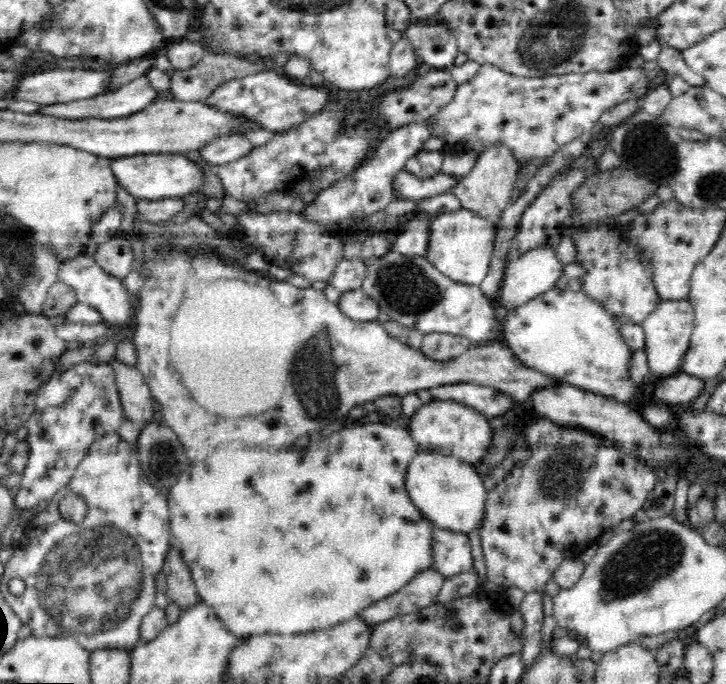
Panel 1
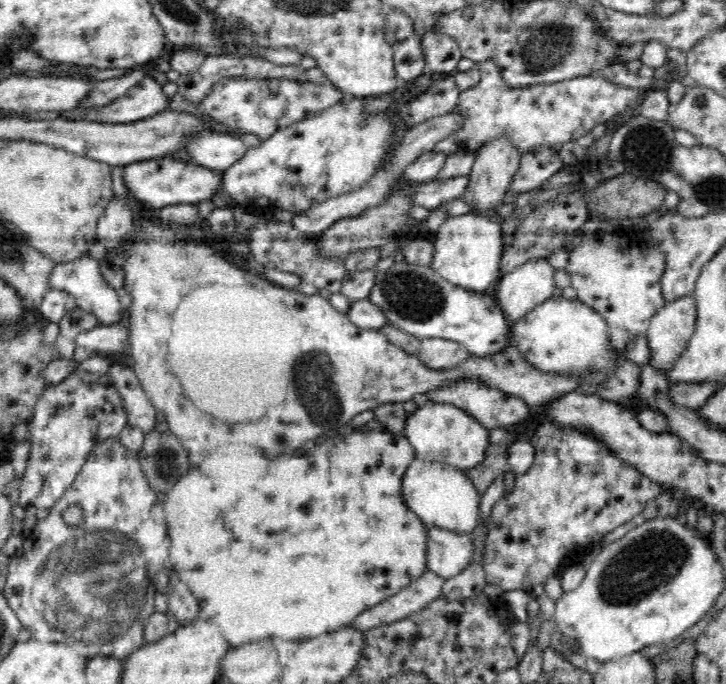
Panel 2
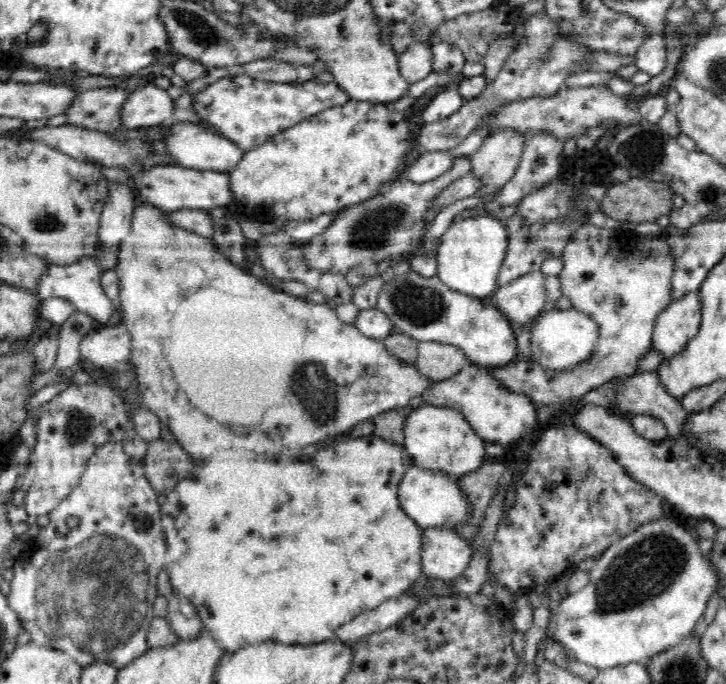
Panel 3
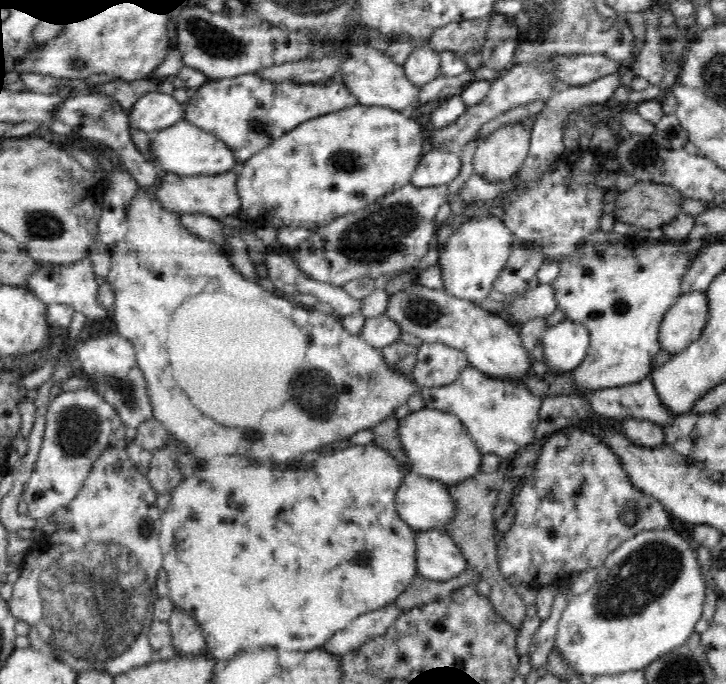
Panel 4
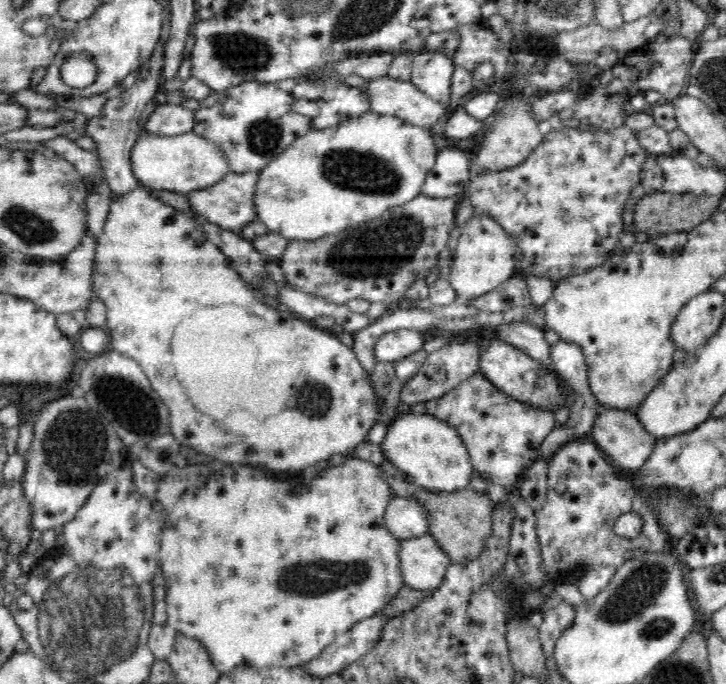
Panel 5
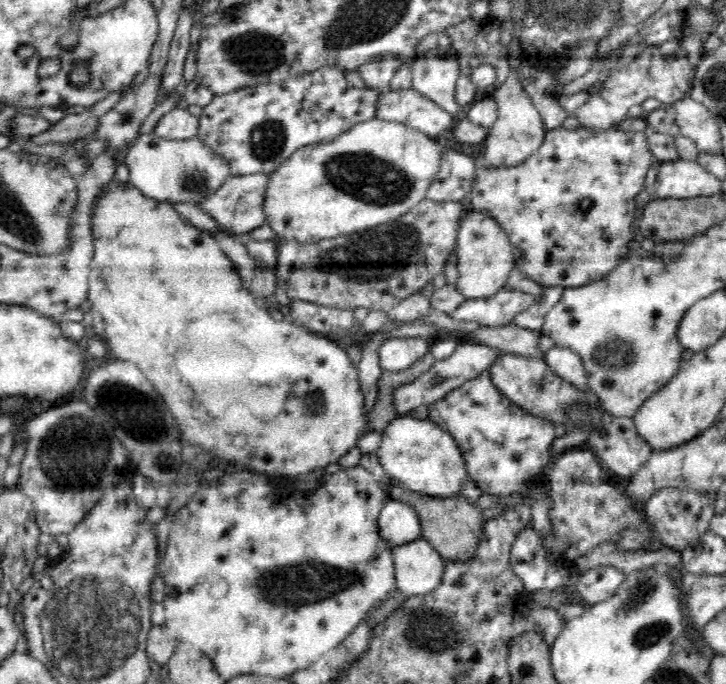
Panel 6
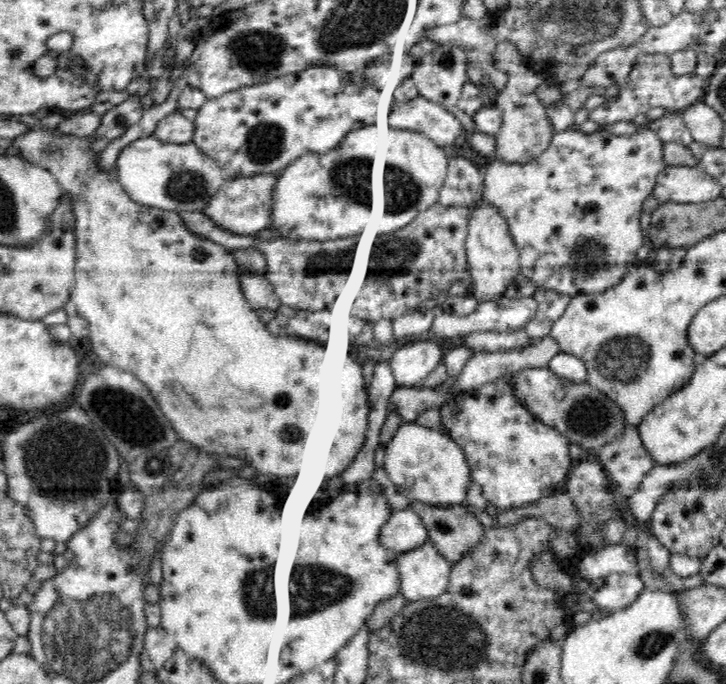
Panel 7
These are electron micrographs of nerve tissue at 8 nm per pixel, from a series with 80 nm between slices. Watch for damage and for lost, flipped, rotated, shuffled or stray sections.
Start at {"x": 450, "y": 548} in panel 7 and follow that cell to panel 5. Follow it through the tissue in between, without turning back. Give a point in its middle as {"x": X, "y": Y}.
{"x": 461, "y": 522}

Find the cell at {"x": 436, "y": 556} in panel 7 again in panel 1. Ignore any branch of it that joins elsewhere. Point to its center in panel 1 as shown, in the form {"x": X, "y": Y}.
{"x": 452, "y": 554}

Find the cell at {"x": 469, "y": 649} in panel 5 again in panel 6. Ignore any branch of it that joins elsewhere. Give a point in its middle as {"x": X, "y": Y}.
{"x": 453, "y": 645}

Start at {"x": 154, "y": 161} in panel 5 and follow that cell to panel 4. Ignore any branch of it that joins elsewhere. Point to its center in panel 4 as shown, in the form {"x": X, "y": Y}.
{"x": 184, "y": 150}

